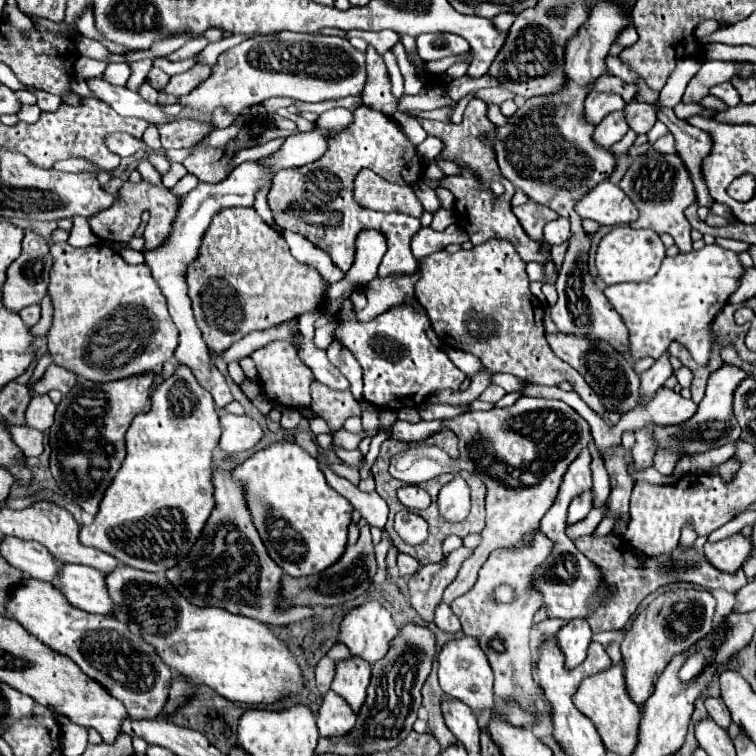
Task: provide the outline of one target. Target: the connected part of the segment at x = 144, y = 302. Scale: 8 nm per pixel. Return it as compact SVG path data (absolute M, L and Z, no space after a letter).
M59 242L51 246L51 252L55 264L49 294L55 314L47 340L53 362L101 384L149 372L161 374L163 362L173 358L179 334L149 266L127 264L107 244L73 248Z

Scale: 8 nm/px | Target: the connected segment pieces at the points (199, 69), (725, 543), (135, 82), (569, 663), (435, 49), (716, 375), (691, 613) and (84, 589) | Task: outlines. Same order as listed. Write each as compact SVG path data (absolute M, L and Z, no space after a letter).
M197 62L197 64L195 64L193 68L189 68L187 72L181 72L181 74L171 76L169 84L167 84L163 90L159 90L157 104L159 104L159 106L175 104L181 96L185 96L185 94L189 94L191 90L195 90L195 88L197 88L201 82L205 82L209 76L211 76L211 66Z
M741 532L725 540L705 544L705 556L721 572L737 572L743 566L743 562L751 556L751 552L753 552L753 540L751 536L743 536Z
M151 58L131 62L131 70L133 70L133 74L131 74L129 82L127 82L127 88L137 90L137 88L139 88L139 84L141 84L141 82L145 82L145 78L147 78L147 74L149 74L149 68L151 68L151 66L153 66L153 60L151 60Z
M583 618L571 620L557 632L557 646L565 656L565 668L573 670L587 656L587 646L591 644L591 628Z
M421 34L417 38L417 52L423 62L429 62L445 56L465 54L469 52L469 44L457 34Z
M725 364L717 372L713 372L709 376L705 398L701 400L697 414L689 422L685 422L681 426L667 426L667 428L657 426L655 428L657 446L659 448L673 448L673 450L679 450L679 452L695 452L695 454L699 454L699 452L707 452L707 450L713 450L713 448L719 448L723 444L739 440L741 426L737 424L737 418L733 416L733 394L737 390L737 386L747 376L749 374L745 370L741 370L737 366L731 366L731 364Z
M695 588L669 590L657 596L645 610L641 610L641 614L633 620L629 632L621 642L625 688L635 704L643 706L645 700L653 694L657 678L673 660L673 656L689 650L713 630L713 616L715 616L713 594Z
M65 564L59 572L59 588L65 598L91 614L113 616L115 604L105 586L105 574L81 564Z

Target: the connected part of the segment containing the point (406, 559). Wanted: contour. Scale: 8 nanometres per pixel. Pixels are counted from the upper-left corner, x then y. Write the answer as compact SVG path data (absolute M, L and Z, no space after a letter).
M399 554L399 558L397 558L397 566L399 566L399 576L401 576L401 578L413 576L413 574L421 568L421 564L419 564L415 558L407 556L407 554Z

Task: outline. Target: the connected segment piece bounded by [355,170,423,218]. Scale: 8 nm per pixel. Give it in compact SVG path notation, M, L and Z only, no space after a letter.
M361 170L355 178L355 200L365 208L385 208L389 212L403 212L421 218L423 206L413 188L397 186L371 170Z

